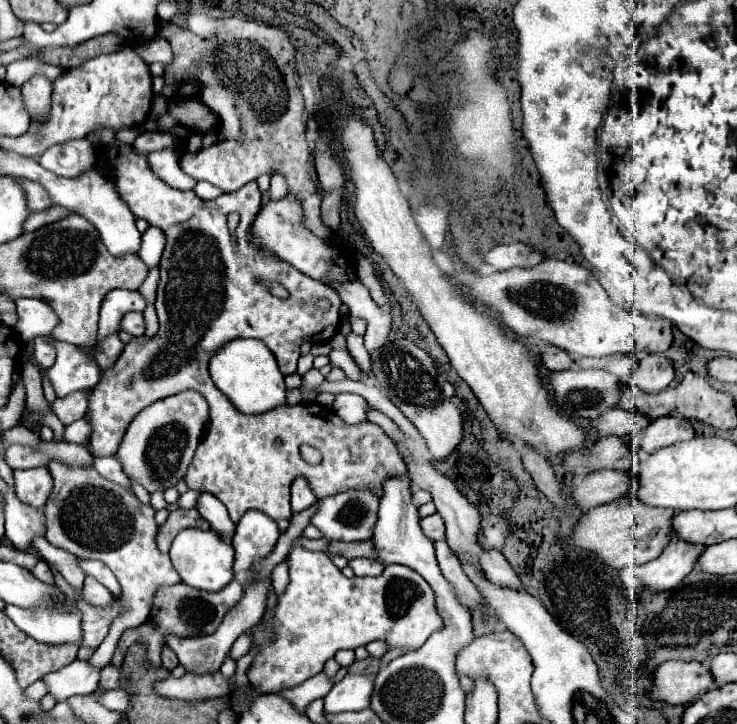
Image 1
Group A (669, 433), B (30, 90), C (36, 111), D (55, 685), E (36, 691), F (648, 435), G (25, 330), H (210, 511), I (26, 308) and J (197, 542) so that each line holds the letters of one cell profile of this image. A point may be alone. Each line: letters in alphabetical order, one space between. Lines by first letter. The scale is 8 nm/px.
A F
B C
D
E
G I
H
J

